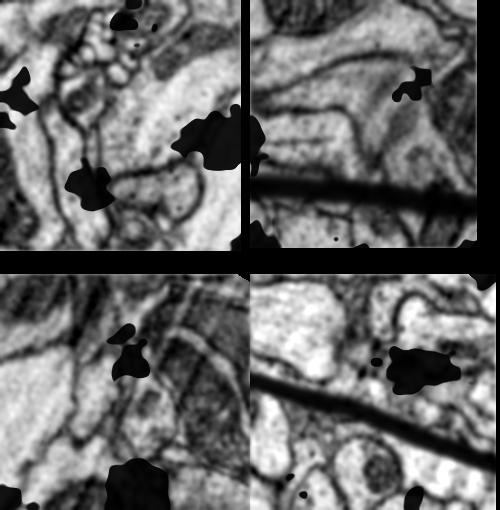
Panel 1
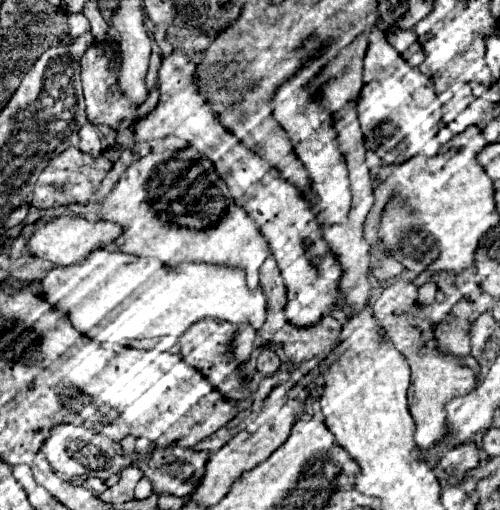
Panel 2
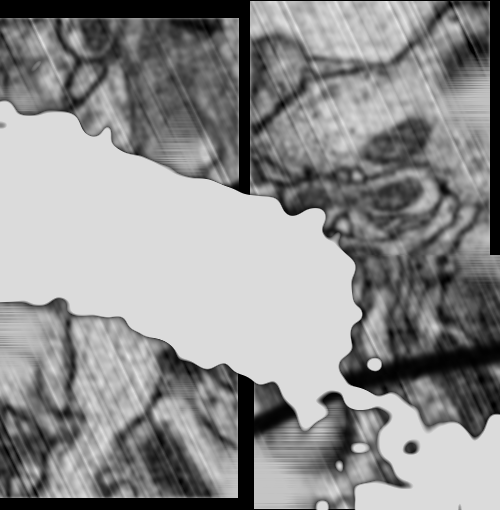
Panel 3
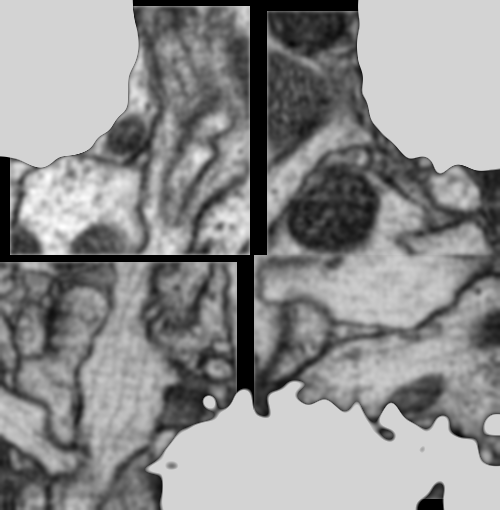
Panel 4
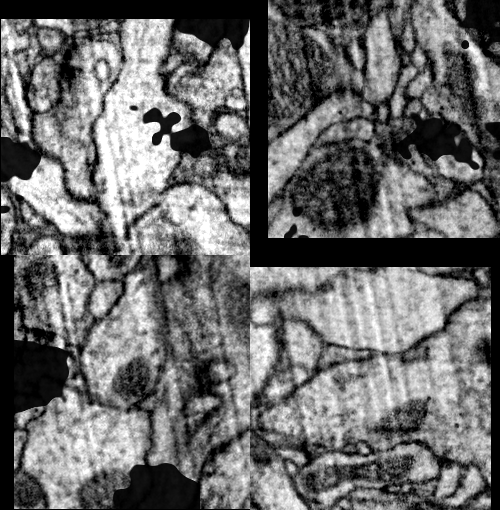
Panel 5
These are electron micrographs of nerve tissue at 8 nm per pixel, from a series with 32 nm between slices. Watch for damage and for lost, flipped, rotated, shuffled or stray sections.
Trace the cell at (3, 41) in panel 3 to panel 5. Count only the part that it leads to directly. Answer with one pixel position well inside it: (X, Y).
(50, 281)

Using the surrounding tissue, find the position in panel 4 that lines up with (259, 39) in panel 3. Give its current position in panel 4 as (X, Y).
(280, 305)

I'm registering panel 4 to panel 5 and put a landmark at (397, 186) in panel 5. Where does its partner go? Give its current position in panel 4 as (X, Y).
(395, 215)

